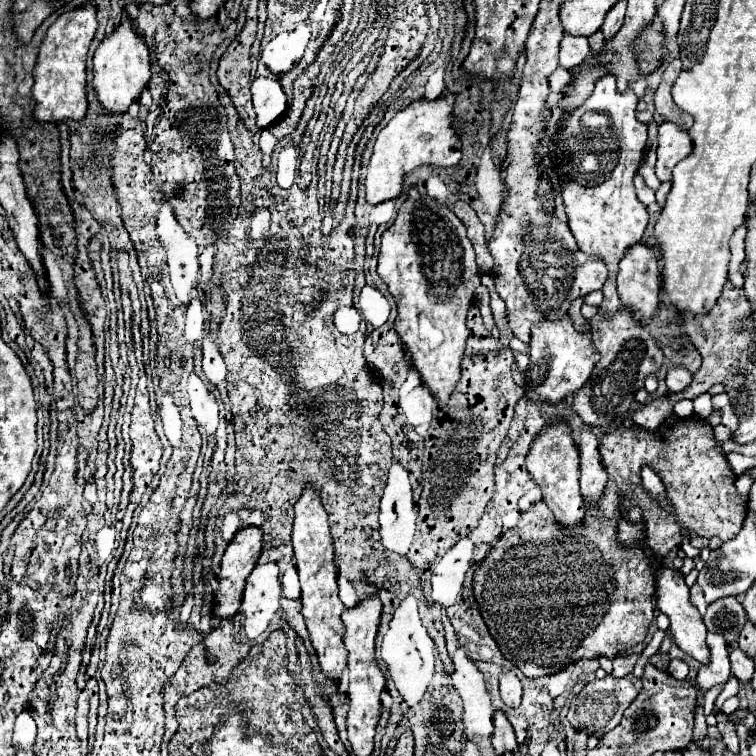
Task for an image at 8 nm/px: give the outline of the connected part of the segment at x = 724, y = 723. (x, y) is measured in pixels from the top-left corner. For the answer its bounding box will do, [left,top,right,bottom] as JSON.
[716,715,740,753]

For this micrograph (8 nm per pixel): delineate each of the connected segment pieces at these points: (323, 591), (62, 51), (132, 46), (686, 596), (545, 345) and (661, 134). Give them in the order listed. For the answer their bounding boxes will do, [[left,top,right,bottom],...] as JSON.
[[292,485,346,679],[32,1,96,123],[94,17,150,113],[652,557,710,663],[526,317,598,405],[656,123,692,181]]

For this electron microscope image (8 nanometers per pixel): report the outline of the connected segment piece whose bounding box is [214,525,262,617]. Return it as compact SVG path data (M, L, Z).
M248 525L248 527L240 529L234 535L234 539L228 543L228 547L224 551L222 565L220 565L220 573L218 573L218 587L214 591L214 599L216 599L214 613L218 617L234 617L238 613L240 603L242 603L242 593L244 593L246 579L252 573L254 565L258 563L260 551L262 551L262 529L254 527L254 525Z

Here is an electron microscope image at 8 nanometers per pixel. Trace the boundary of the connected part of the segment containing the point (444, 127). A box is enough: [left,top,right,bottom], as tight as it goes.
[366,97,460,205]

